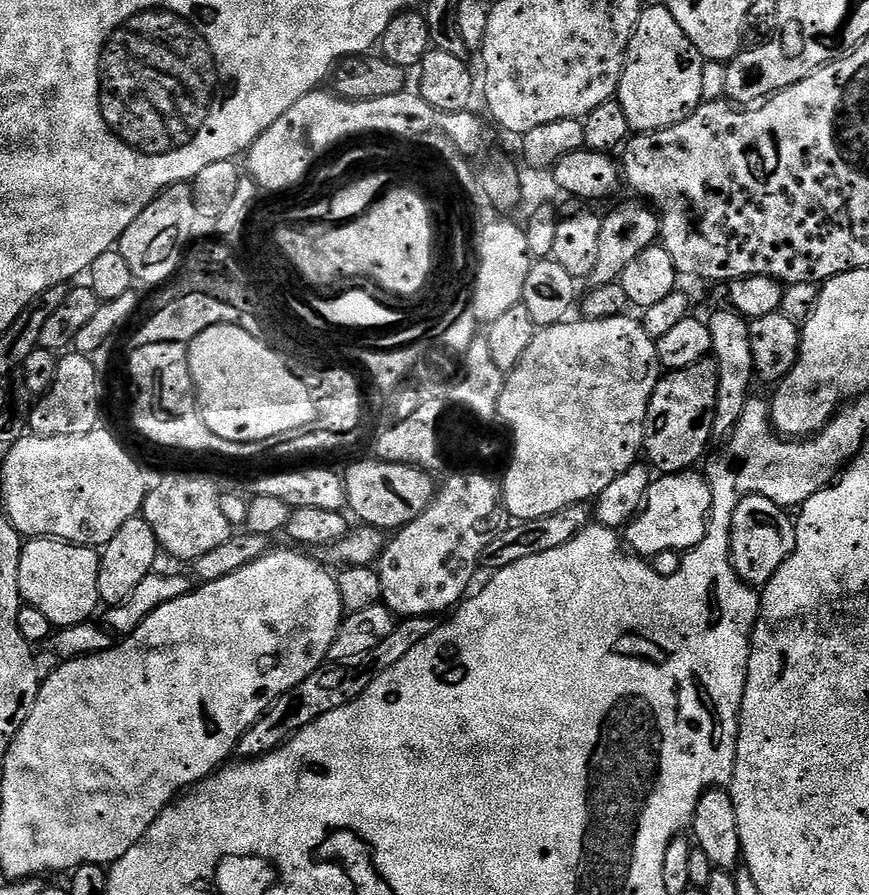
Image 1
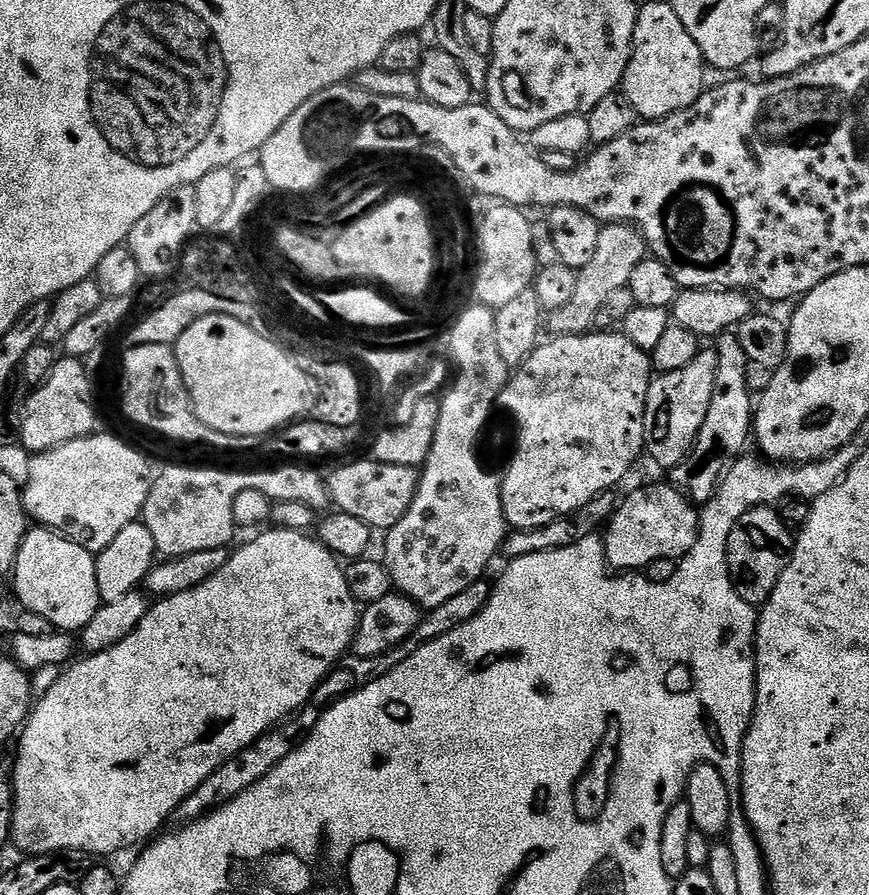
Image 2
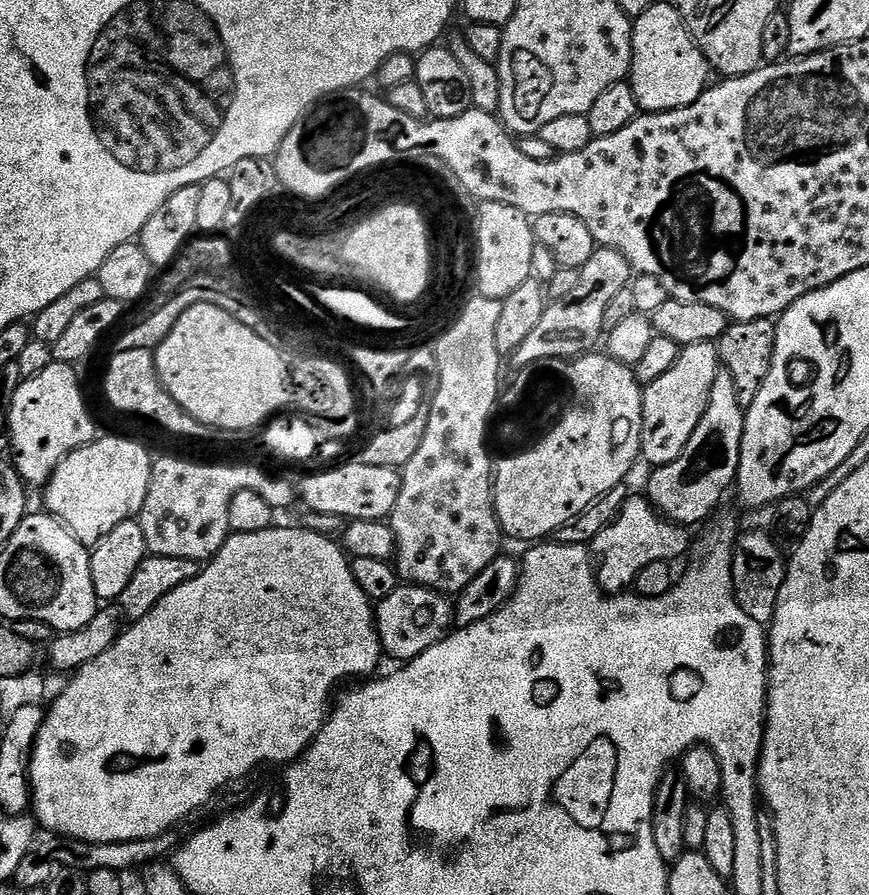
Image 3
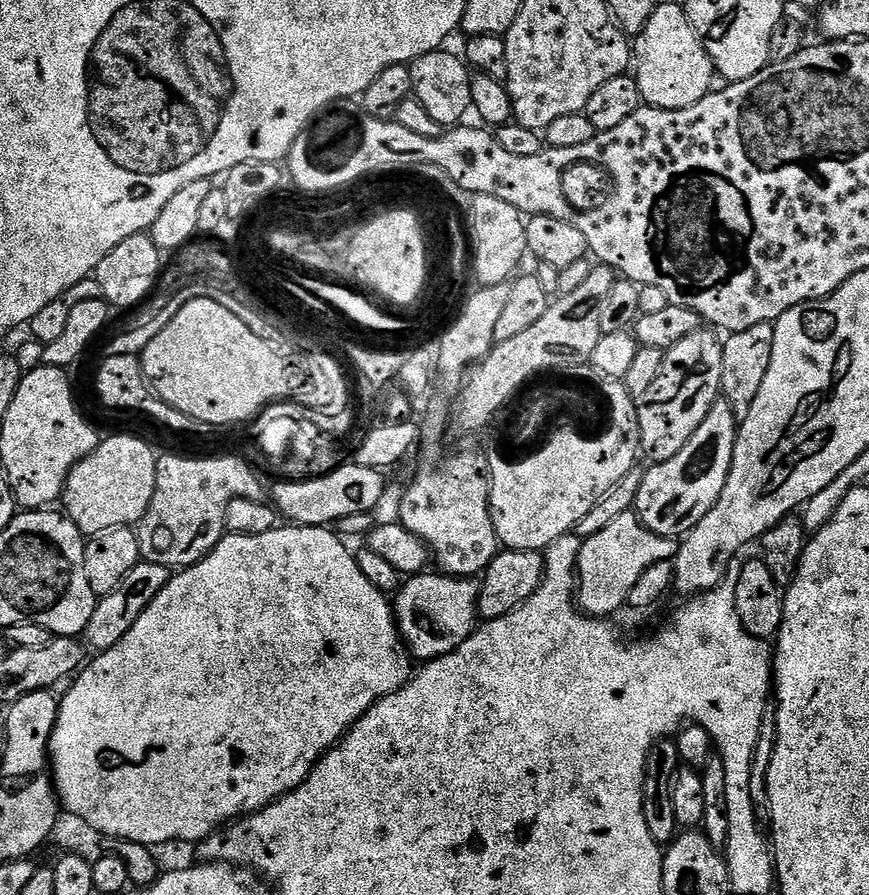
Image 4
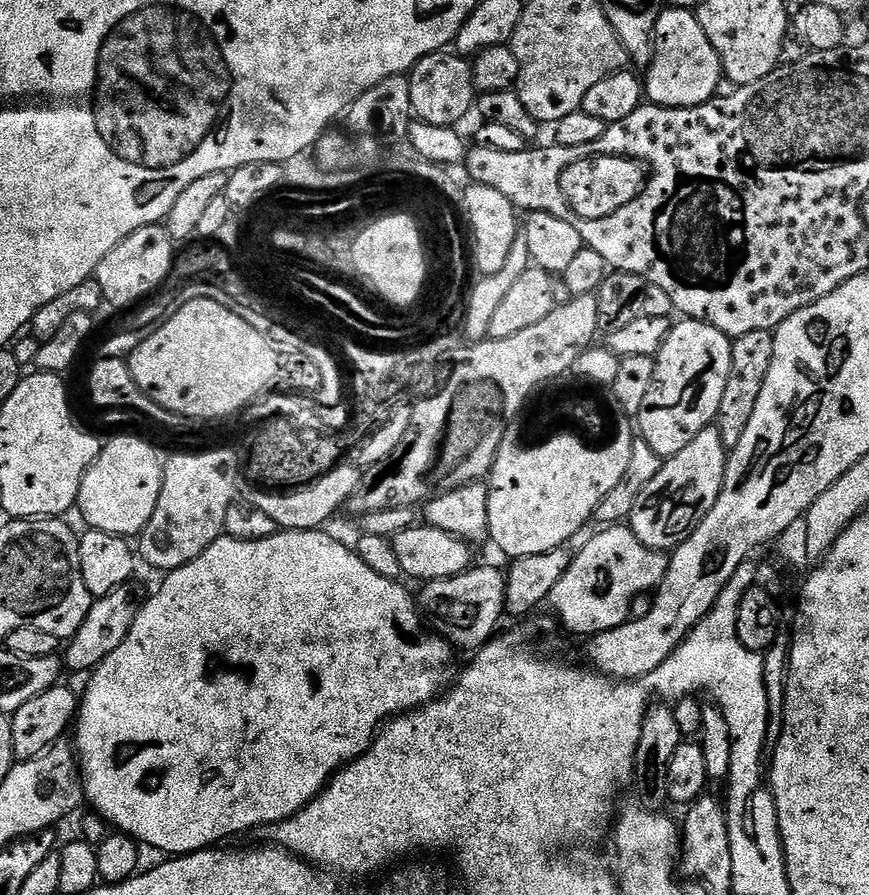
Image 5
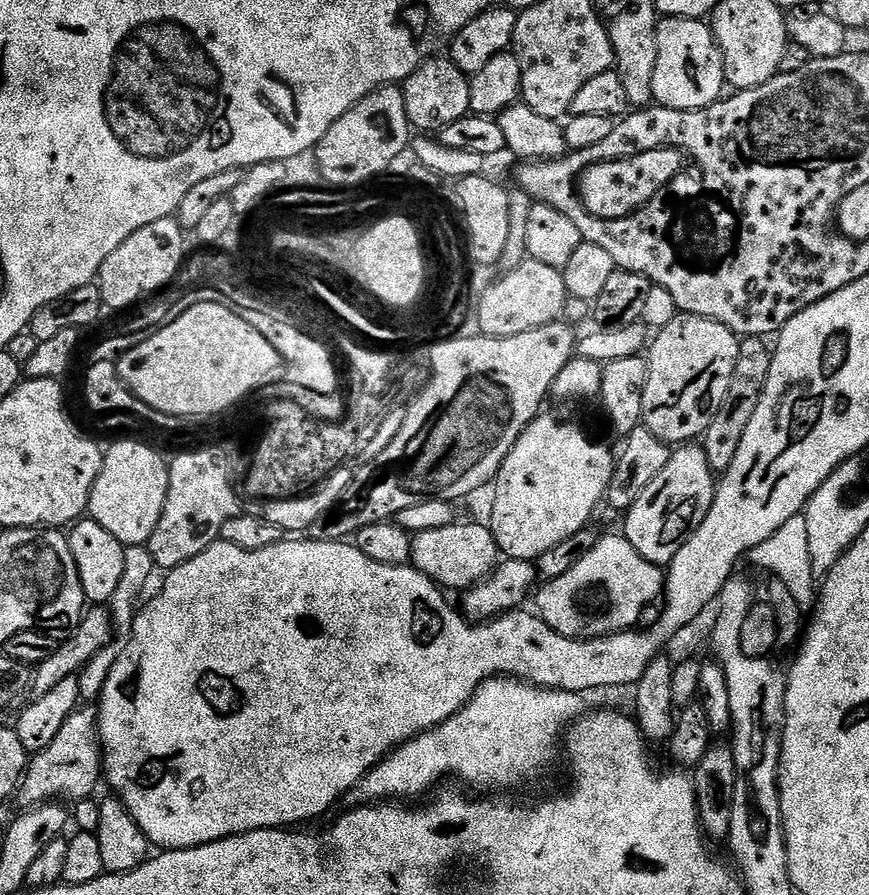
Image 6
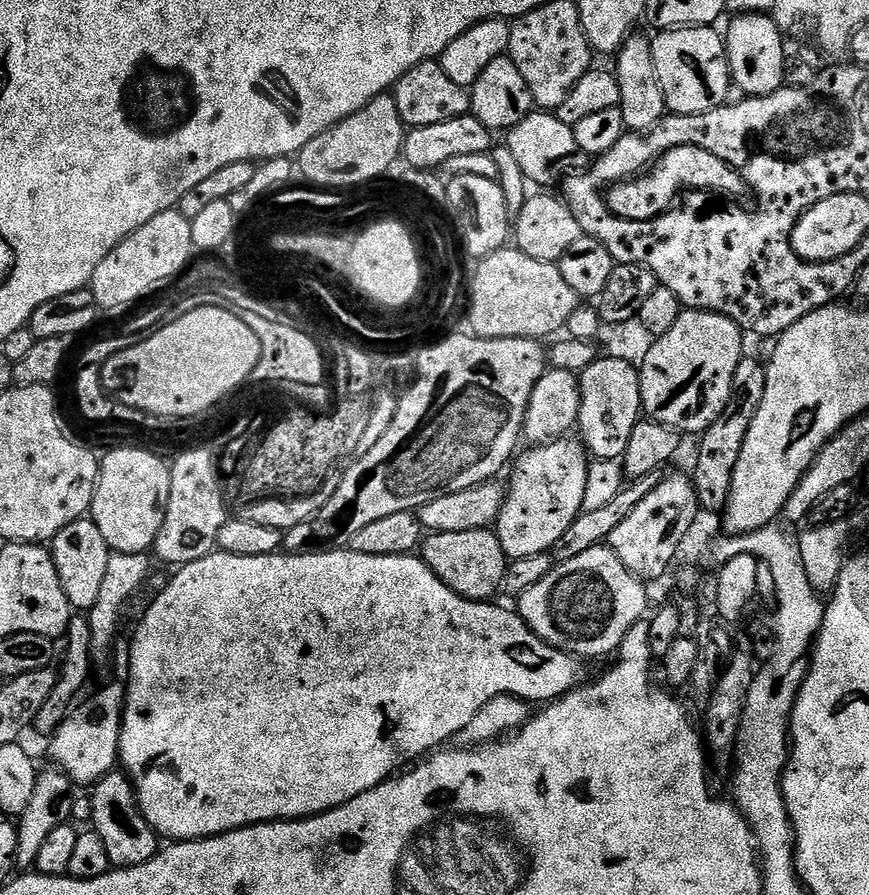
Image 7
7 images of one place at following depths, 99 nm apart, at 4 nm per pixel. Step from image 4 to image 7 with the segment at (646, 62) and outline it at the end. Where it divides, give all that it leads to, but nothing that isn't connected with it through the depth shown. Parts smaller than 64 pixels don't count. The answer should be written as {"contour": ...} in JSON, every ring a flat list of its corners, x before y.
{"contour":[[712,26,690,28,669,28,660,30,651,37,654,50,654,66,658,66,658,82,662,82,662,94,668,103,668,112,678,116,706,114,721,107,726,98,726,90,732,82,732,72,728,68,728,49,723,35,716,33]]}

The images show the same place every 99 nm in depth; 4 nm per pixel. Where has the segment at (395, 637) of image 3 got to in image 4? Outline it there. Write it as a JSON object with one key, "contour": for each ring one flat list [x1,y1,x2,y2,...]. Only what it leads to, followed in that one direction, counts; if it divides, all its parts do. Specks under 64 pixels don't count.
{"contour":[[435,574,409,576,394,596,396,625,404,647,417,661,437,660,450,654,478,627,476,603,480,593,477,581,462,576]]}

